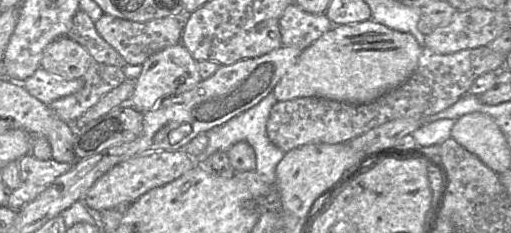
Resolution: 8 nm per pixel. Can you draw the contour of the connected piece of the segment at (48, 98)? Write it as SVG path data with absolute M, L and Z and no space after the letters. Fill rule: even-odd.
M39 67L30 77L23 82L17 82L33 97L49 105L52 101L79 91L83 85L83 78L64 79Z

